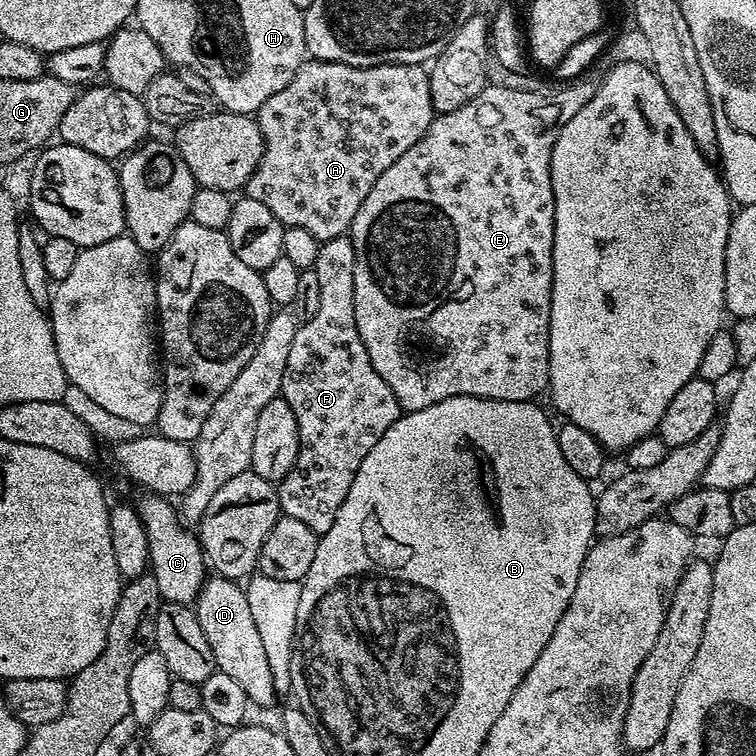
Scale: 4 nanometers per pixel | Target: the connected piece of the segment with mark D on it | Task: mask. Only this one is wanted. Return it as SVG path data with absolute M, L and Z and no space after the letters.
M213 575L205 581L205 584L196 596L194 611L198 618L198 626L202 626L202 634L206 634L206 642L210 642L210 650L214 654L214 662L222 674L234 678L246 690L249 701L260 708L268 708L278 699L278 693L274 686L274 674L270 674L270 661L266 659L266 650L262 638L258 635L258 625L254 623L254 617L250 611L250 596L240 589L241 585L234 580L228 580L224 576Z

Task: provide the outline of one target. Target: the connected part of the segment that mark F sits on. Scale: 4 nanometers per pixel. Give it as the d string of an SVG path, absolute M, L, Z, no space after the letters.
M351 235L323 241L315 269L322 294L320 304L314 318L303 321L297 327L294 342L290 342L290 355L286 357L286 370L280 387L284 400L290 402L290 410L294 410L294 418L298 418L300 449L290 474L280 481L278 491L283 515L298 518L298 522L310 526L310 530L323 534L334 526L338 506L346 502L350 482L354 482L358 466L362 466L362 458L366 458L366 454L370 454L372 447L378 443L378 438L394 426L396 419L402 415L402 409L398 398L394 398L394 390L390 390L390 386L382 382L378 370L370 366L370 354L366 354L366 346L362 346L362 338L354 322L354 246Z

